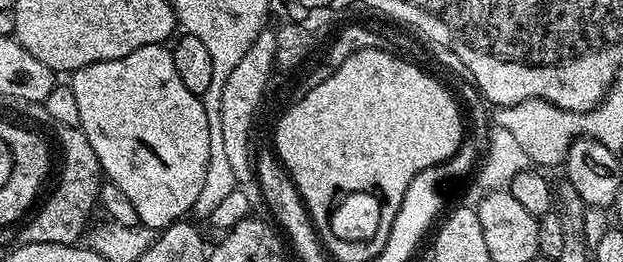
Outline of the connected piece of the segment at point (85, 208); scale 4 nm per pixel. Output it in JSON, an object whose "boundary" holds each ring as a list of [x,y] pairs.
{"boundary":[[[64,126],[58,128],[56,134],[58,134],[59,142],[62,143],[62,177],[59,178],[54,193],[47,198],[46,205],[42,209],[39,207],[17,229],[17,231],[19,230],[18,238],[16,238],[18,244],[77,245],[81,241],[78,239],[81,236],[83,239],[84,233],[91,223],[90,215],[93,214],[94,208],[96,212],[98,190],[104,183],[104,173],[96,158],[96,150],[92,150],[81,127]]]}

